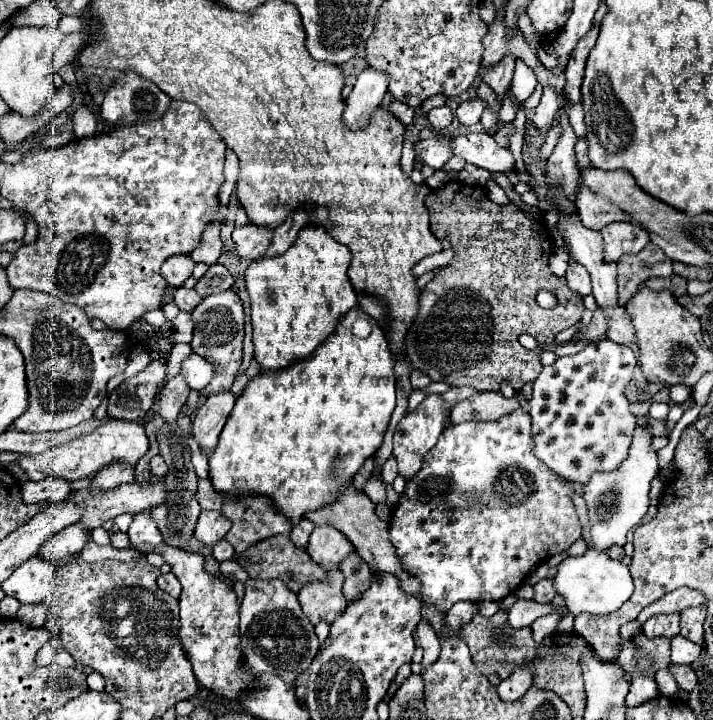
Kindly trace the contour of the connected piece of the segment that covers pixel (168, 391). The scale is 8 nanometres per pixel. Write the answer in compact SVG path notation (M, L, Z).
M176 374L174 378L170 378L166 382L166 386L162 388L162 394L160 394L160 416L170 424L170 426L176 426L176 420L178 420L178 412L182 410L190 390L188 386L184 384L184 376L182 374Z

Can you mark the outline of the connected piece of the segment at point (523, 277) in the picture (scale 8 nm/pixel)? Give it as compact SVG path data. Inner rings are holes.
M434 190L434 192L428 196L428 206L432 208L432 212L430 212L430 230L432 230L432 234L434 234L438 240L448 240L448 242L450 242L450 246L452 246L452 250L454 250L454 258L452 258L452 262L450 262L448 266L438 268L436 274L434 274L434 278L420 290L418 314L416 314L416 318L412 320L412 324L410 324L408 332L406 332L406 338L404 338L406 358L410 360L412 368L416 368L416 370L424 372L426 376L430 376L432 382L446 382L446 384L450 384L450 386L472 386L472 388L476 388L476 390L482 392L482 390L498 390L498 388L500 388L500 382L502 382L502 380L508 380L508 382L514 386L514 390L520 390L526 382L536 380L536 376L540 374L540 368L542 368L542 364L540 364L542 346L554 342L554 338L556 338L558 332L562 332L562 330L566 330L566 328L570 328L570 326L574 326L574 324L580 322L582 310L584 310L582 296L576 294L576 292L572 292L572 290L568 288L568 284L566 284L564 278L558 278L558 276L554 276L554 274L550 272L550 268L548 268L548 258L550 258L552 252L554 252L554 240L552 240L552 234L546 232L546 224L544 224L544 222L532 220L530 214L526 214L522 208L518 208L518 206L514 206L514 204L506 204L506 206L494 204L494 208L492 208L492 202L488 202L488 208L482 208L482 202L480 202L480 208L456 208L456 210L440 208L440 210L434 210L434 208L436 208L436 200L438 200L436 194L438 194L438 190ZM542 288L544 288L544 290L550 290L550 292L554 292L554 294L558 296L558 300L560 300L558 308L554 308L554 310L544 310L544 308L540 308L540 306L536 304L536 294L538 294L538 290L542 290ZM522 334L534 336L538 342L542 342L542 346L536 348L536 350L526 350L526 348L518 342L518 338L520 338Z

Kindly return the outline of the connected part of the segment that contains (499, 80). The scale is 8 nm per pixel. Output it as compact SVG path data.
M504 56L504 60L500 60L492 70L488 70L484 74L480 70L480 76L484 76L484 82L496 90L500 100L502 100L504 92L510 88L510 80L512 80L512 72L514 72L514 62L516 60L512 60L512 56Z

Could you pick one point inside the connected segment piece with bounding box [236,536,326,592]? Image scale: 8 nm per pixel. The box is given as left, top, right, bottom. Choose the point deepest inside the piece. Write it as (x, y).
(293, 565)

